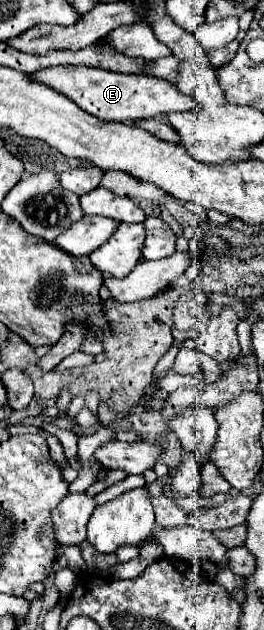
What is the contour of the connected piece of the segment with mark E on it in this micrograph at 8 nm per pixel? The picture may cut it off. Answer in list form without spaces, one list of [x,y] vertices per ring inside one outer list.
[[[57,65],[35,71],[31,75],[35,81],[49,85],[51,89],[69,97],[75,105],[79,105],[89,115],[101,121],[113,123],[135,123],[141,119],[161,119],[167,113],[191,111],[195,101],[189,95],[183,95],[171,81],[157,79],[151,75],[129,75],[105,71],[99,67],[77,67],[77,65]]]

